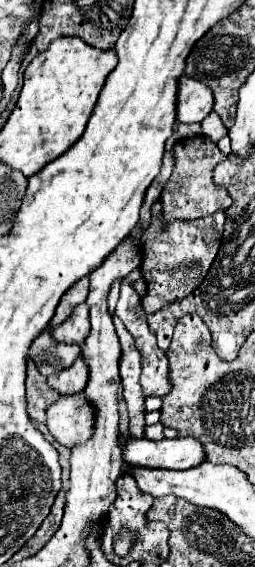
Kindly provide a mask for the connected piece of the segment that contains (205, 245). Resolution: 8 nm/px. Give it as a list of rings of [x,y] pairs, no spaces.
[[[158,199],[151,208],[151,220],[147,227],[141,227],[139,223],[133,227],[131,235],[127,239],[135,239],[143,251],[143,263],[141,263],[141,275],[147,283],[147,295],[141,299],[141,305],[145,313],[155,313],[159,307],[187,297],[199,283],[205,279],[219,247],[221,247],[221,233],[225,225],[225,213],[215,213],[211,217],[199,217],[199,219],[179,219],[167,224],[162,223],[162,204]]]

